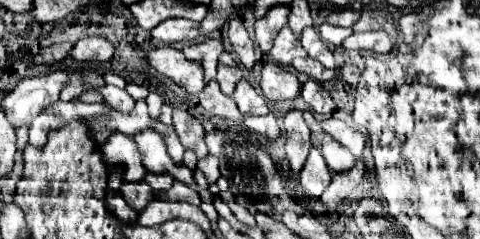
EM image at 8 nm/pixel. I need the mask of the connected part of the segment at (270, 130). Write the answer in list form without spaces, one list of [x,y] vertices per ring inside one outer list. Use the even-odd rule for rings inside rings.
[[[246,115],[244,117],[248,123],[248,129],[258,131],[262,135],[266,135],[268,139],[276,139],[280,135],[280,127],[274,121],[274,115],[266,115],[266,117],[254,117],[254,115]]]

